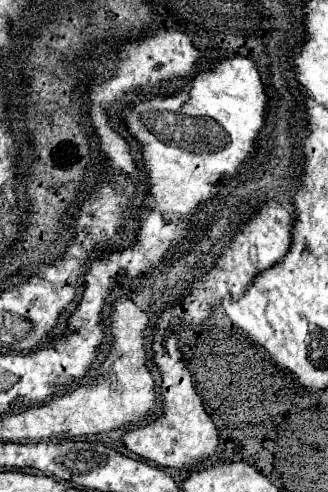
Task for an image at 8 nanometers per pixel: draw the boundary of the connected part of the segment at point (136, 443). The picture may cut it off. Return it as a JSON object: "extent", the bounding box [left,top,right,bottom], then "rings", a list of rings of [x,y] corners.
{"extent":[122,340,220,470],"rings":[[[162,340],[162,344],[156,344],[154,348],[158,348],[158,346],[160,346],[160,350],[154,350],[156,354],[154,354],[152,362],[158,368],[160,378],[162,378],[162,384],[160,384],[162,416],[158,416],[156,420],[148,422],[148,424],[130,428],[122,436],[122,444],[132,454],[152,460],[158,466],[190,470],[220,450],[218,430],[212,424],[212,420],[208,418],[202,398],[196,394],[196,388],[192,388],[192,372],[188,372],[188,364],[184,364],[184,360],[180,360],[180,356],[176,356],[176,352],[168,352],[168,348],[164,348],[164,340]]]}

